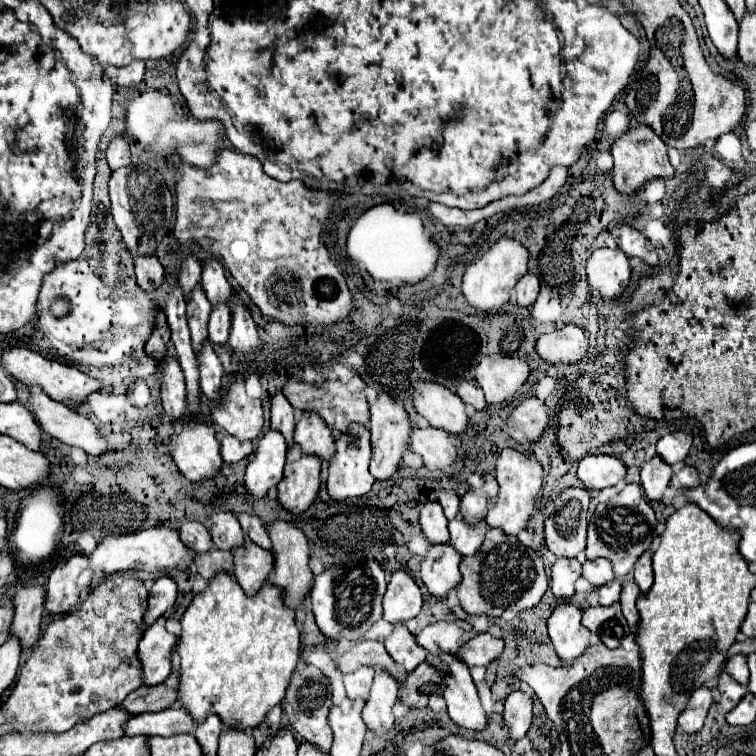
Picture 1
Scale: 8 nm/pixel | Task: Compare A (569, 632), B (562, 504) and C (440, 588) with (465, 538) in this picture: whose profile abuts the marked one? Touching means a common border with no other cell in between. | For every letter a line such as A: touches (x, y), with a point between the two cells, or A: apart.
A: apart
B: apart
C: touches (456, 548)

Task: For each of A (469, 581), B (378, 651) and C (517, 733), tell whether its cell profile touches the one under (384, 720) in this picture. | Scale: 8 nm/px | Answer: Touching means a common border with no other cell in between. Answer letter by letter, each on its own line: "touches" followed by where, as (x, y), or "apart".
A: apart
B: touches (389, 674)
C: apart

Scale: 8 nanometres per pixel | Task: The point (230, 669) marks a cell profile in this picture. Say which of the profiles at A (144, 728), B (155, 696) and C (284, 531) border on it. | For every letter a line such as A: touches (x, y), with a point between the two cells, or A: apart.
A: touches (187, 711)
B: touches (177, 695)
C: touches (284, 594)

